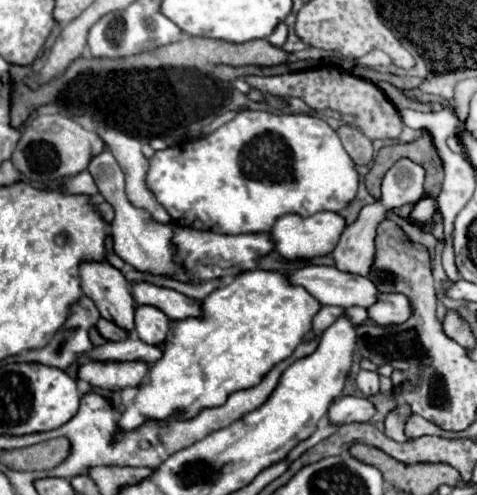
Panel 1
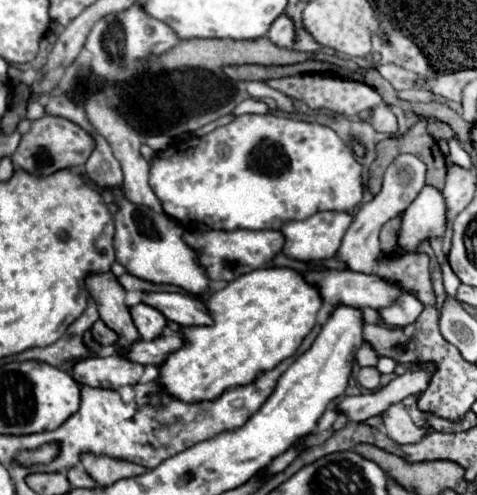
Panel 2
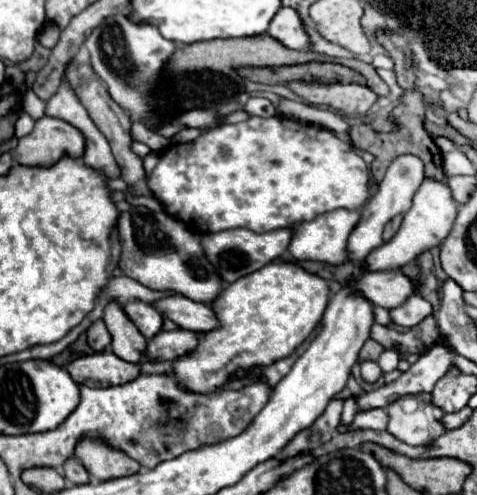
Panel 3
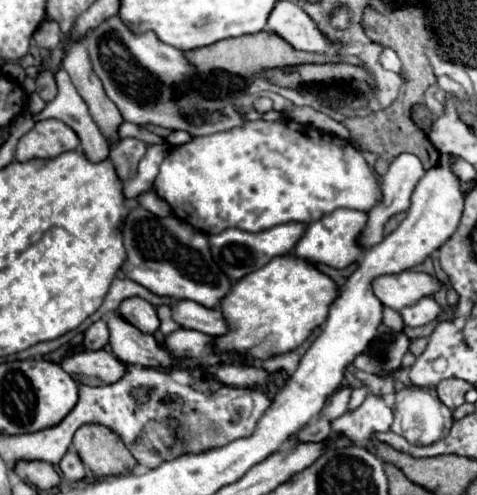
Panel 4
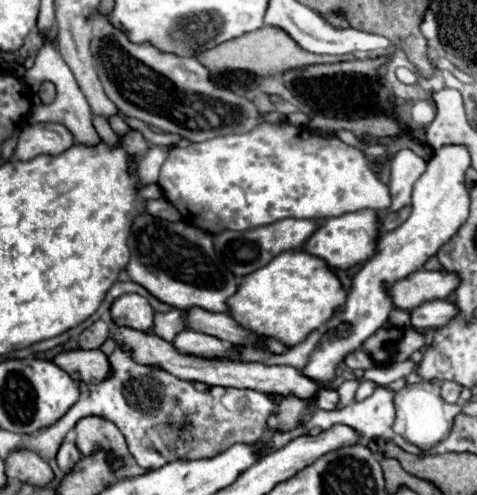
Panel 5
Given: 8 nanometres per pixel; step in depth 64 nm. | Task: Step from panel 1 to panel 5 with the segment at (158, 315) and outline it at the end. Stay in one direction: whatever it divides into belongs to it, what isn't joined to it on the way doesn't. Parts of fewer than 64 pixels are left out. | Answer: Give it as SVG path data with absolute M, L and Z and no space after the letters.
M124 294L112 304L112 322L148 332L154 326L154 310L146 298L138 294Z

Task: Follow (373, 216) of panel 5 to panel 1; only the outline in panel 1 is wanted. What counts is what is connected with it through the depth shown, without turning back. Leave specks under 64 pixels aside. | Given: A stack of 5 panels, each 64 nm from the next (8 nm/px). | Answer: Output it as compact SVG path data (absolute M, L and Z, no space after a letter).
M316 212L314 216L308 216L308 218L288 214L288 216L280 216L280 220L276 220L276 224L268 232L268 238L274 244L274 250L282 258L288 258L288 260L314 258L314 256L324 256L324 254L332 252L344 226L346 226L344 218L338 216L336 212Z

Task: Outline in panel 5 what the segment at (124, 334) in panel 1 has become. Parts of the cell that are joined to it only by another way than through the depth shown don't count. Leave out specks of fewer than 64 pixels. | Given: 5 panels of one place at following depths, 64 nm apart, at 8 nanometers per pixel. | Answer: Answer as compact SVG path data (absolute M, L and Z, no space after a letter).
M98 320L80 334L78 344L80 344L80 348L100 348L104 344L104 340L108 338L108 332L110 332L108 324Z

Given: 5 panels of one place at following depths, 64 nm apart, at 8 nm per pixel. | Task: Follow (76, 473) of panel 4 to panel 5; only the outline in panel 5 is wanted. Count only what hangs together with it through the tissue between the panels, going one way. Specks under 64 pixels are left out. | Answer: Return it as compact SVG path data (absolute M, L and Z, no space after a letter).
M64 442L62 444L62 448L58 450L58 456L56 456L56 460L58 460L58 466L60 466L60 470L64 472L64 474L68 474L68 472L72 472L72 468L80 462L80 450L76 448L76 444L72 444L72 442Z

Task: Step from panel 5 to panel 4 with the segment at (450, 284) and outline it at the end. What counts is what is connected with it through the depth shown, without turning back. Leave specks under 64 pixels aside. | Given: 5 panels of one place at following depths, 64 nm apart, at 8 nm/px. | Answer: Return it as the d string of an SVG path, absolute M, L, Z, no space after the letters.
M400 272L400 274L388 274L378 276L372 280L372 292L374 296L394 310L406 308L408 304L414 304L416 300L424 296L434 296L440 288L440 282L434 276L420 274L420 272Z

